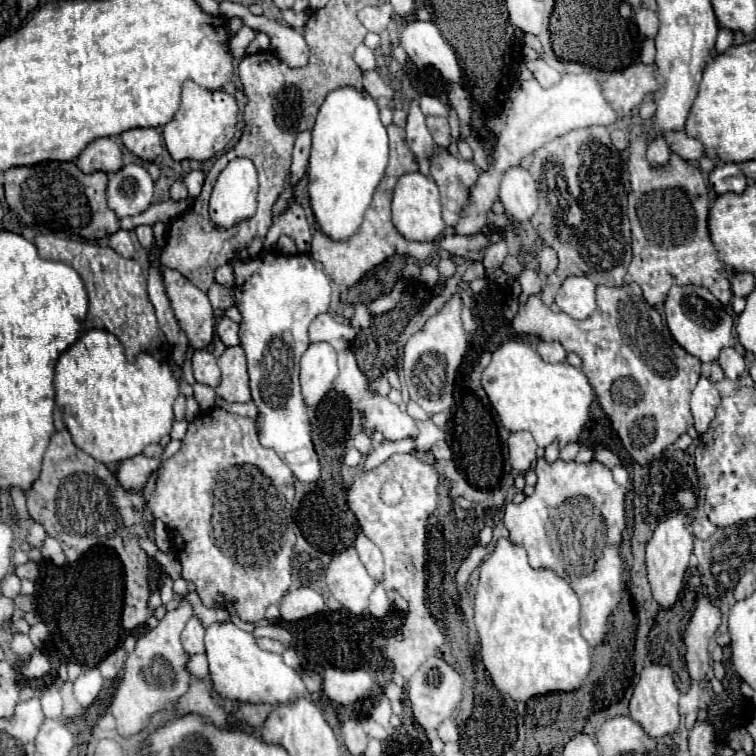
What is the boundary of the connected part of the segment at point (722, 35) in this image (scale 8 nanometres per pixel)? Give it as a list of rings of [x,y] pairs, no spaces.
[[[721,28],[721,30],[719,30],[719,34],[717,34],[717,44],[715,44],[717,52],[721,54],[721,52],[723,52],[723,50],[727,50],[731,44],[733,44],[733,32],[731,32],[731,30],[727,30],[727,28]]]

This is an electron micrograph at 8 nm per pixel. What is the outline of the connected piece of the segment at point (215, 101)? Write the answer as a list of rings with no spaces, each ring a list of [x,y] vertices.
[[[193,80],[183,84],[183,96],[181,106],[171,122],[163,126],[163,138],[165,146],[173,160],[209,160],[223,152],[227,144],[233,140],[235,128],[237,128],[237,116],[239,106],[235,102],[235,96],[227,94],[225,90],[207,90],[197,86]]]

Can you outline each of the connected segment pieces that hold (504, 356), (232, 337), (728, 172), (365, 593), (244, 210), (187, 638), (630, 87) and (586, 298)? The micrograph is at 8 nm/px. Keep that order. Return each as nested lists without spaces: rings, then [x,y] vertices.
[[[517,340],[501,344],[493,352],[489,366],[483,370],[481,384],[493,408],[497,410],[501,424],[509,432],[531,432],[539,448],[545,448],[555,440],[563,448],[567,442],[579,438],[583,426],[589,420],[593,390],[585,374],[573,368],[569,362],[543,362],[531,344]]]
[[[227,316],[221,318],[219,326],[217,326],[217,334],[221,338],[221,342],[229,348],[229,346],[237,346],[239,344],[239,336],[237,336],[237,330],[239,330],[239,324],[235,324],[233,320],[229,320]]]
[[[721,164],[717,166],[711,174],[709,174],[709,184],[711,188],[721,196],[727,192],[735,192],[741,194],[747,188],[747,180],[745,174],[739,170],[737,164]]]
[[[353,546],[331,560],[325,584],[331,596],[351,614],[363,614],[367,610],[369,596],[375,588],[375,580],[367,574]]]
[[[235,158],[215,182],[209,214],[215,226],[229,228],[251,218],[257,208],[257,172],[249,158]]]
[[[197,616],[189,618],[183,634],[181,634],[181,642],[183,642],[183,648],[187,650],[187,654],[203,654],[205,652],[205,646],[203,646],[203,636],[205,636],[205,628],[203,624],[199,622]]]
[[[635,62],[625,70],[611,72],[605,82],[605,96],[613,102],[613,108],[619,116],[627,116],[641,100],[661,88],[657,82],[657,66]]]
[[[569,276],[561,284],[555,302],[571,318],[585,320],[597,308],[597,304],[595,304],[595,284],[587,276]]]

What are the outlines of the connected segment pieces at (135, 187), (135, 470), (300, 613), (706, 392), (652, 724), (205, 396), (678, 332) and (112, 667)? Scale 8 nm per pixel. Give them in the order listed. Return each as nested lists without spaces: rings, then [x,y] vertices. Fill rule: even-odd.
[[[127,164],[119,172],[109,174],[109,208],[113,208],[119,218],[137,216],[151,206],[153,190],[155,182],[145,168],[139,164]]]
[[[141,454],[133,456],[133,458],[127,458],[117,468],[119,484],[123,488],[129,488],[129,490],[141,490],[147,484],[147,478],[151,476],[151,472],[155,468],[157,468],[155,458],[145,458]]]
[[[307,586],[287,592],[279,604],[279,612],[285,622],[295,622],[295,620],[325,612],[325,610],[327,606],[325,606],[323,596]]]
[[[701,376],[691,396],[691,412],[695,418],[695,430],[699,434],[705,434],[705,430],[709,428],[709,422],[713,420],[715,408],[719,406],[719,402],[721,402],[721,396],[717,392],[717,386],[711,380]]]
[[[647,664],[641,672],[641,680],[633,692],[633,698],[629,702],[629,716],[643,726],[647,736],[661,740],[669,734],[675,734],[679,728],[679,690],[673,682],[673,672],[669,666],[657,666],[657,664]]]
[[[193,384],[195,390],[195,400],[201,404],[203,410],[209,410],[215,406],[215,392],[203,384]]]
[[[673,286],[665,298],[665,322],[673,340],[701,362],[715,362],[723,346],[735,346],[733,318],[721,308],[719,300],[703,286]]]
[[[117,650],[115,654],[111,654],[103,664],[101,664],[101,670],[105,674],[105,678],[115,678],[117,672],[123,668],[123,658],[125,658],[125,652],[123,650]]]

